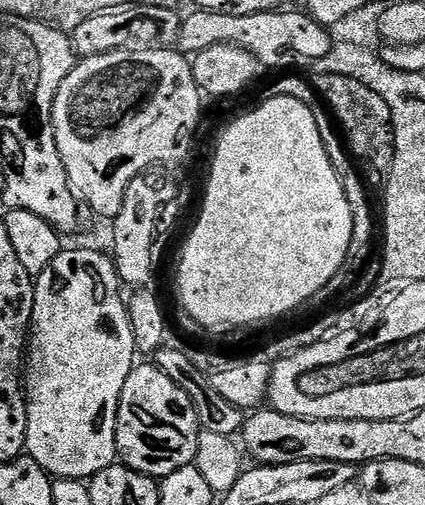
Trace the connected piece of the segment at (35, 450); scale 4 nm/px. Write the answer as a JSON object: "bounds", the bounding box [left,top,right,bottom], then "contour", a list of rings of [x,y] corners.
{"bounds":[22,249,138,480],"contour":[[[61,249],[50,268],[34,278],[36,291],[32,329],[26,347],[26,365],[22,371],[24,397],[28,399],[24,445],[27,457],[56,478],[90,480],[118,458],[116,413],[126,376],[130,376],[138,351],[128,319],[126,298],[120,295],[120,275],[116,273],[115,261],[104,254],[96,250]]]}

